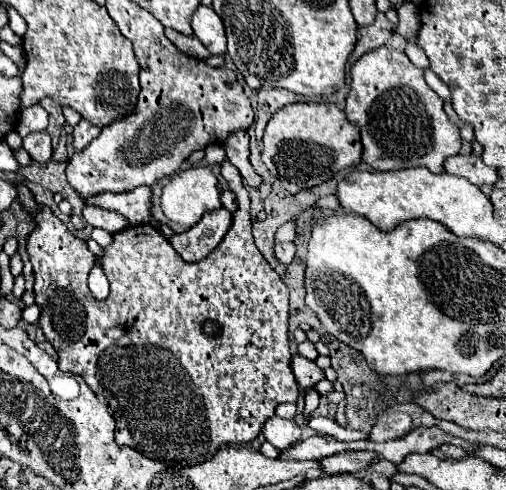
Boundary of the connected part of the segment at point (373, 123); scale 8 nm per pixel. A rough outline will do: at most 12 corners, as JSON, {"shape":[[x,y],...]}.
{"shape":[[404,51],[364,53],[344,113],[376,171],[442,173],[462,141]]}

